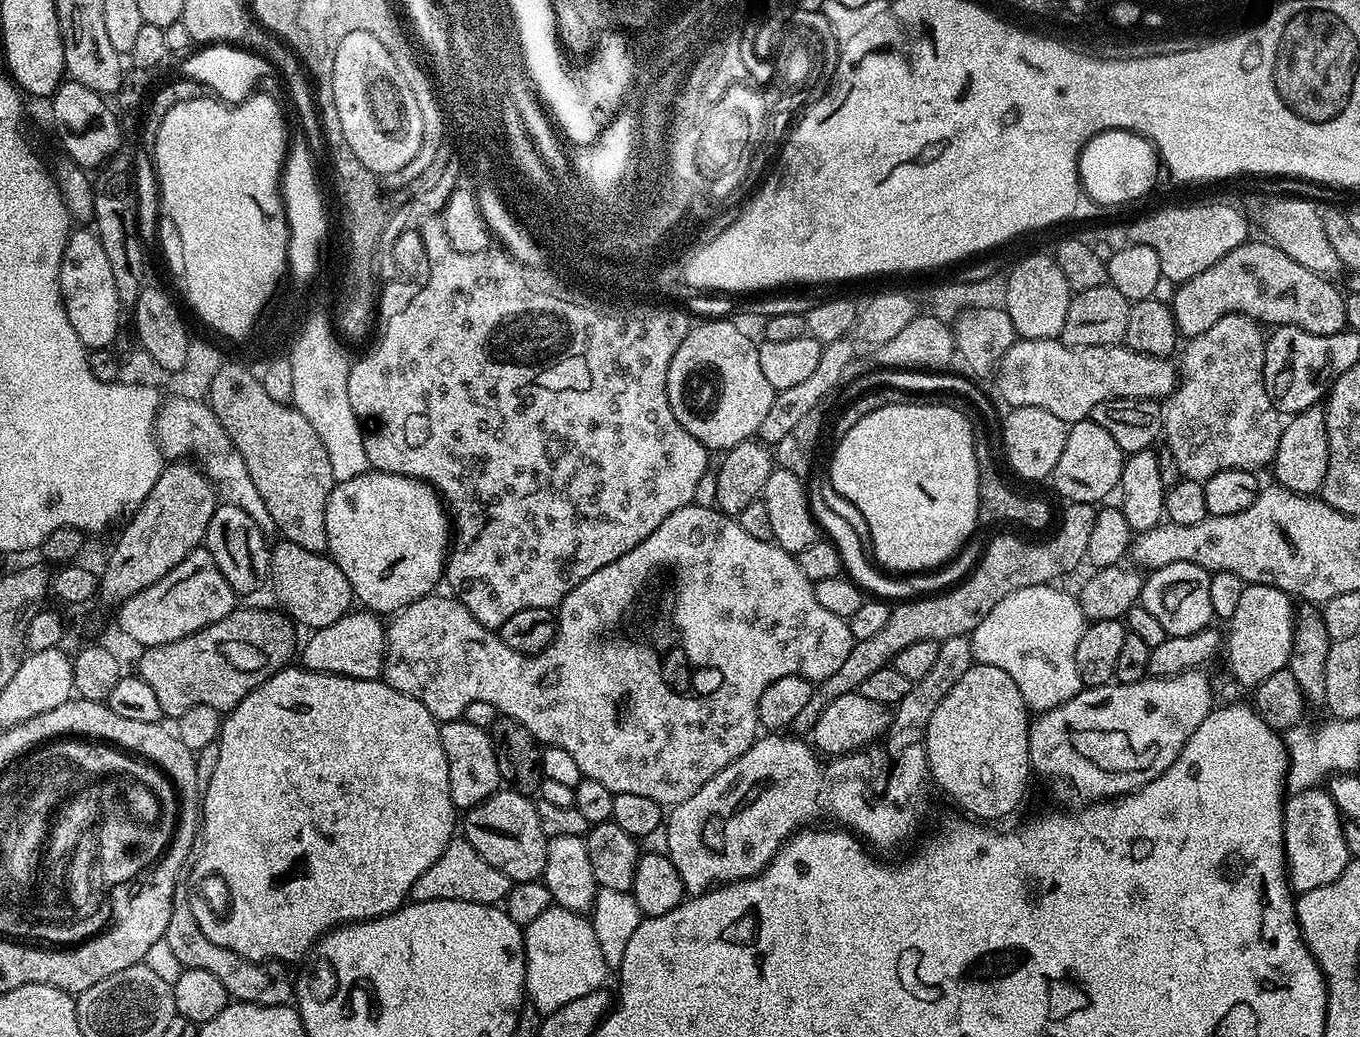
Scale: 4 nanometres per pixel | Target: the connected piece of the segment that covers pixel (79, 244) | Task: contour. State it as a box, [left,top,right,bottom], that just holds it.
[60,231,122,350]

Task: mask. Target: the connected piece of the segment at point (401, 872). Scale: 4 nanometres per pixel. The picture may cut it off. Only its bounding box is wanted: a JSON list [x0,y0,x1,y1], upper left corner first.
[192,666,458,962]

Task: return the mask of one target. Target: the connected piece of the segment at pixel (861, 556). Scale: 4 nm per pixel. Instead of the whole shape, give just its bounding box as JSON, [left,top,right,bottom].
[808,476,935,602]

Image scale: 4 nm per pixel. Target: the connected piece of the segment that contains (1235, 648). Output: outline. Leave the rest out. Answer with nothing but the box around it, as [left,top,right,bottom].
[1224,584,1296,688]

